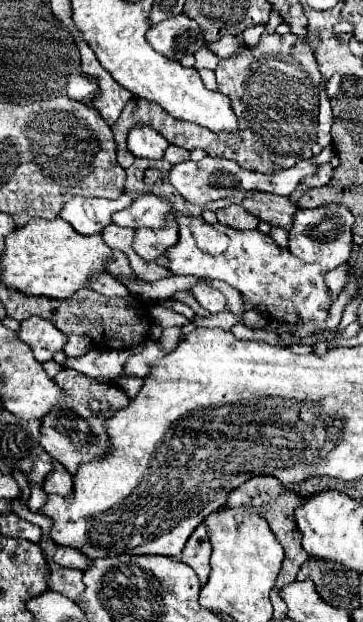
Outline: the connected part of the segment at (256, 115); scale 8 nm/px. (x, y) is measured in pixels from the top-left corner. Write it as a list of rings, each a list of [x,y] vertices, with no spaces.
[[[272,20],[266,24],[266,30],[256,46],[246,46],[240,42],[238,52],[230,58],[220,60],[206,46],[194,52],[196,70],[208,68],[216,70],[218,90],[230,96],[230,106],[238,118],[238,132],[206,132],[206,128],[162,112],[158,104],[132,98],[124,106],[118,122],[112,126],[116,146],[118,146],[118,164],[128,168],[134,162],[130,150],[126,148],[126,136],[134,126],[150,126],[158,130],[170,144],[194,150],[202,148],[210,156],[230,158],[242,168],[258,172],[274,172],[294,166],[298,159],[309,159],[313,156],[312,146],[316,142],[318,126],[318,102],[320,102],[320,70],[310,46],[294,34],[278,36],[274,32],[278,24]]]

